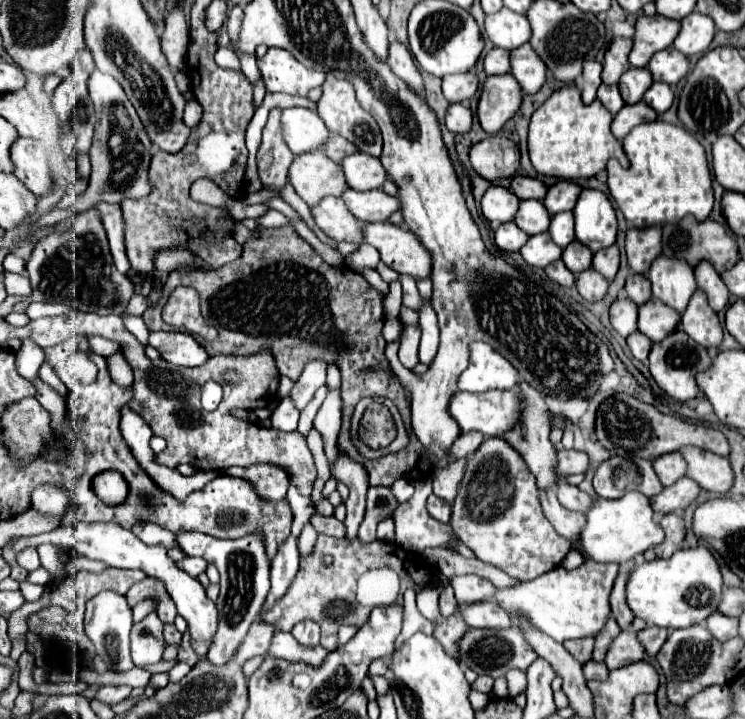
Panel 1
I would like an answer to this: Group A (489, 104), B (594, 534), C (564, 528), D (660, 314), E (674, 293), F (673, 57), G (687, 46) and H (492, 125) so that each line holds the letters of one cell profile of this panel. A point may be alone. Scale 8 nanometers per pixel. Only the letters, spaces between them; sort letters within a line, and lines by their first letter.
A H
B
C
D
E
F
G

